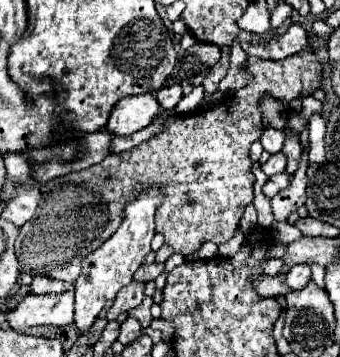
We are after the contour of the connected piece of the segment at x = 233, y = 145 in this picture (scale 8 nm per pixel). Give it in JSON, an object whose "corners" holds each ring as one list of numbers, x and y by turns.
{"corners":[[308,47,300,54,280,62,250,56,248,68,252,74,248,86,230,94,222,104,214,104,210,108,204,108,202,112,196,110,192,114,172,116,166,122,164,130,152,136,148,142,142,142,140,146,128,152,110,154,106,160,86,170,70,172,66,176,46,182,40,188,42,190,40,206,48,206,48,214,36,216,30,222,26,222,16,238,16,258,20,270,30,276,50,276,64,282,74,282,80,276,80,262,84,260,84,256,98,248,98,244,102,244,102,240,106,240,106,236,110,236,110,232,118,228,118,220,122,220,122,204,130,200,130,192,134,192,134,188,144,188,146,184,162,184,162,188,166,188,166,206,158,206,156,212,156,232,164,234,164,242,172,246,174,252,180,252,182,256,192,256,202,248,204,242,214,244,228,242,236,234,238,222,246,206,252,204,254,200,250,144,258,140,264,130,258,100,262,98,262,94,272,94,274,98,286,104,292,98,302,94,308,96,322,86,322,64,318,56,310,52]]}

